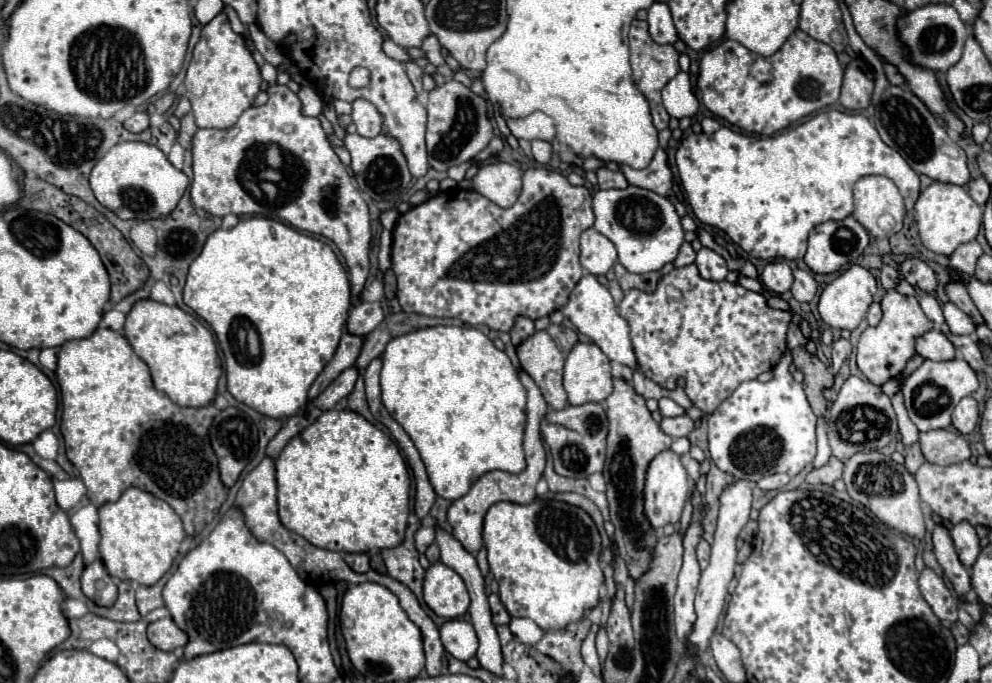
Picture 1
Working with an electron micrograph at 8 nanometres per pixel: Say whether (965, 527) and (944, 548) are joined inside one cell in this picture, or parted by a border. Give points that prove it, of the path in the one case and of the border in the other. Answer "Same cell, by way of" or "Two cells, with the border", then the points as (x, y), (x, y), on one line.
Two cells, with the border (950, 529), (950, 536), (954, 541), (956, 554), (958, 555), (960, 562), (962, 562), (962, 564), (969, 571)

